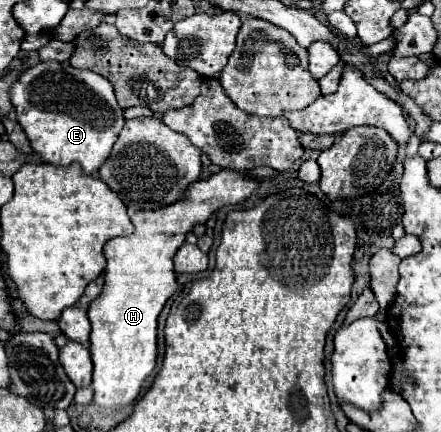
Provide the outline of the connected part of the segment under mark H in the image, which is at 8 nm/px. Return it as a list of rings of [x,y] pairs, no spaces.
[[[222,169],[208,179],[198,179],[192,183],[192,187],[186,187],[186,195],[178,199],[178,203],[172,203],[170,207],[162,207],[156,211],[136,211],[132,215],[132,223],[136,231],[128,237],[114,237],[104,245],[104,257],[108,261],[108,267],[104,271],[104,291],[98,299],[90,303],[88,317],[92,323],[92,333],[90,333],[90,353],[94,361],[94,377],[92,377],[92,387],[94,387],[94,405],[100,411],[112,411],[120,409],[126,405],[132,405],[138,395],[144,379],[154,371],[156,367],[156,321],[158,315],[164,307],[164,303],[174,295],[178,281],[172,269],[172,257],[180,243],[186,241],[186,235],[192,231],[194,225],[206,223],[218,209],[226,205],[238,205],[244,203],[254,189],[260,183],[252,177],[248,177],[246,171],[232,171],[232,169]]]

